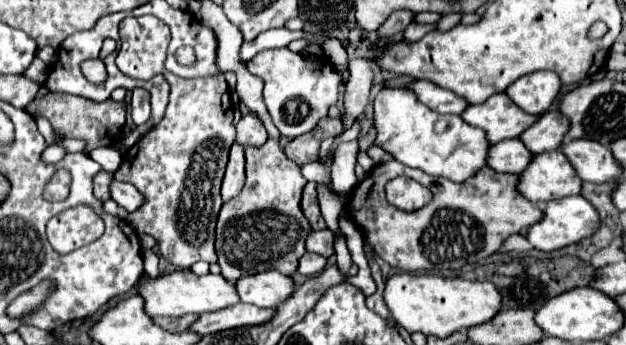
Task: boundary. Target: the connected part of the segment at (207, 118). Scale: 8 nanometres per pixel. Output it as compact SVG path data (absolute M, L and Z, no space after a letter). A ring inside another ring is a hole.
M169 75L171 97L165 111L165 117L159 125L155 125L135 147L123 155L123 163L117 169L115 177L119 181L133 183L137 191L145 197L145 203L127 215L127 225L137 233L147 233L157 241L159 255L173 263L179 269L189 269L195 261L203 259L207 263L215 263L217 255L213 249L215 243L215 221L221 209L221 179L227 165L229 149L235 141L235 125L233 125L233 103L231 93L221 75L217 77L201 77L201 79L181 79Z

